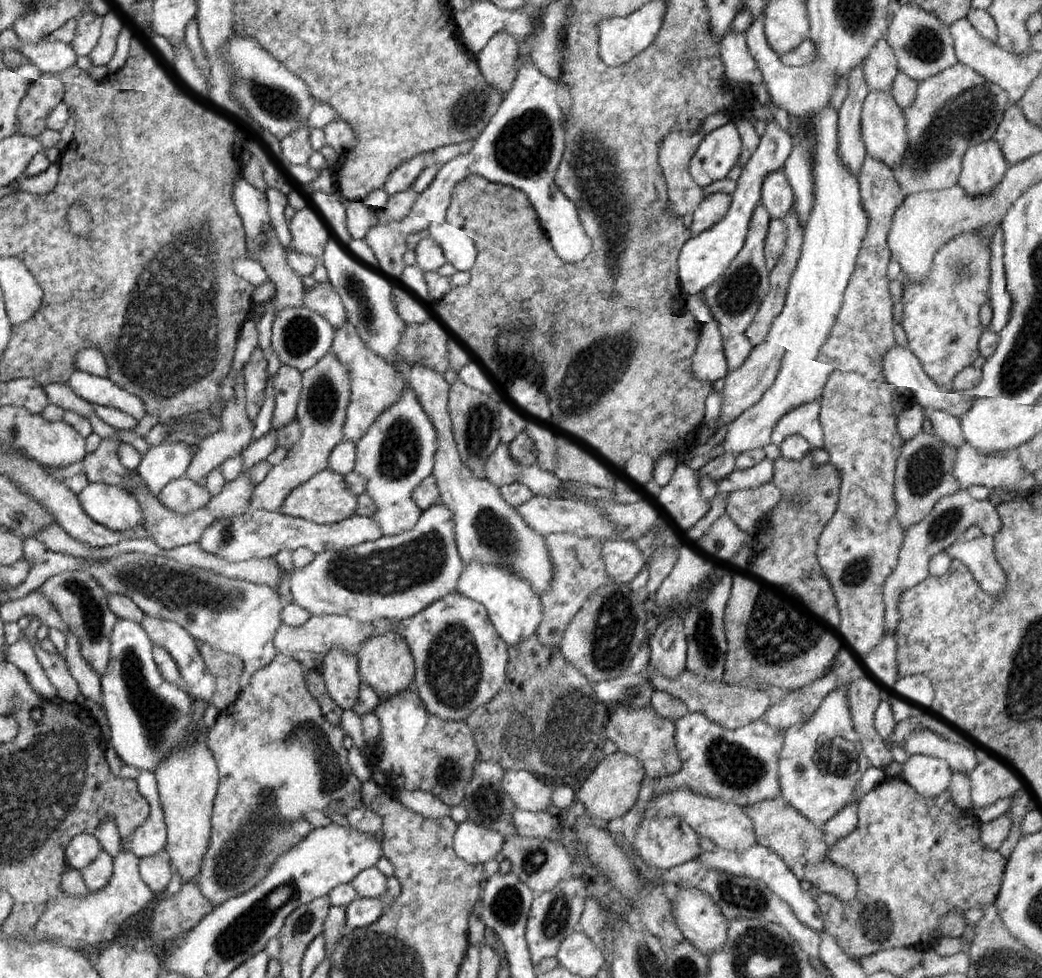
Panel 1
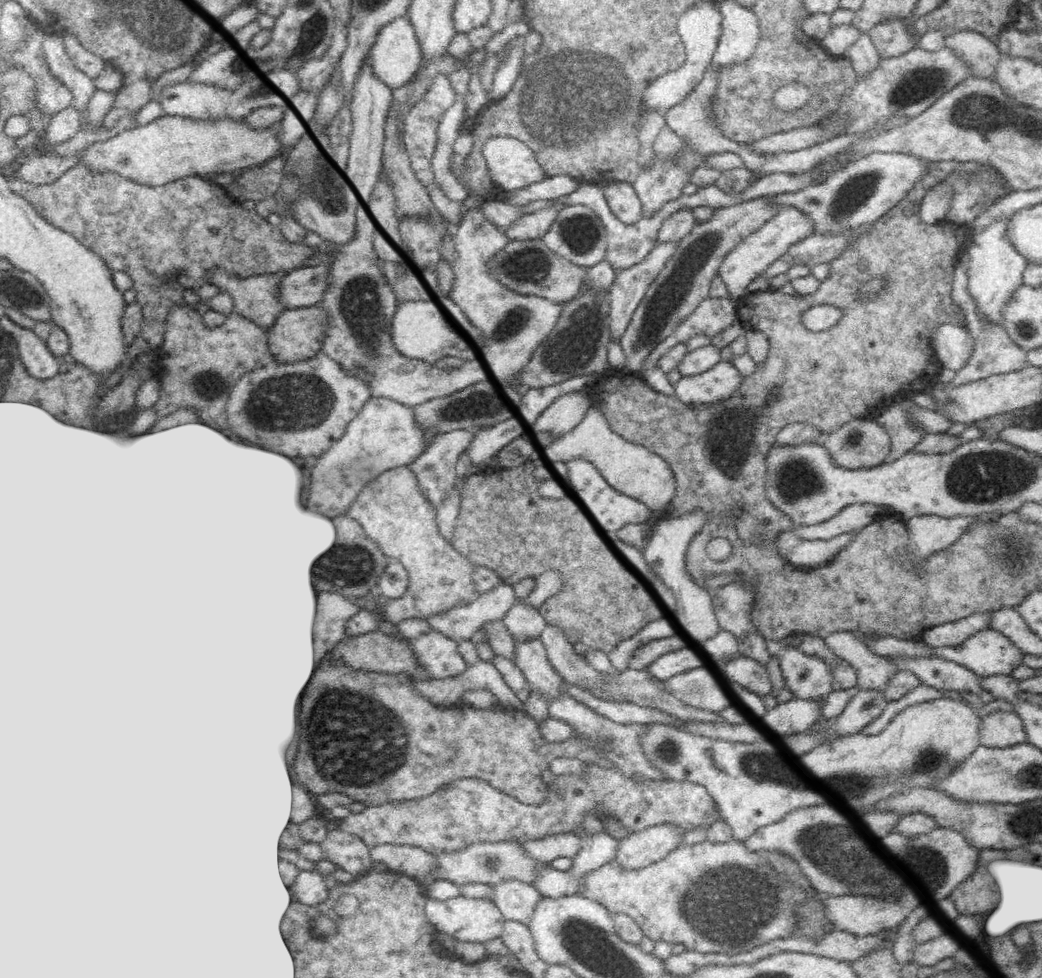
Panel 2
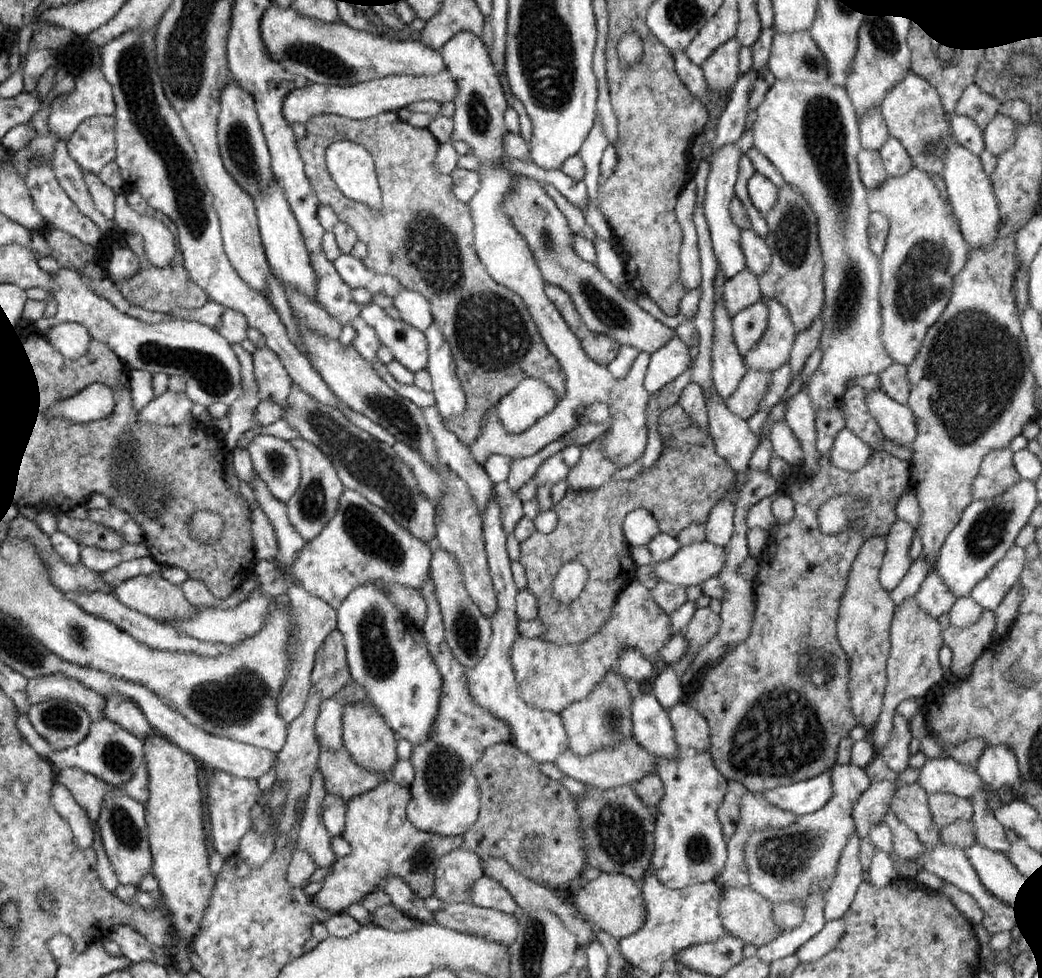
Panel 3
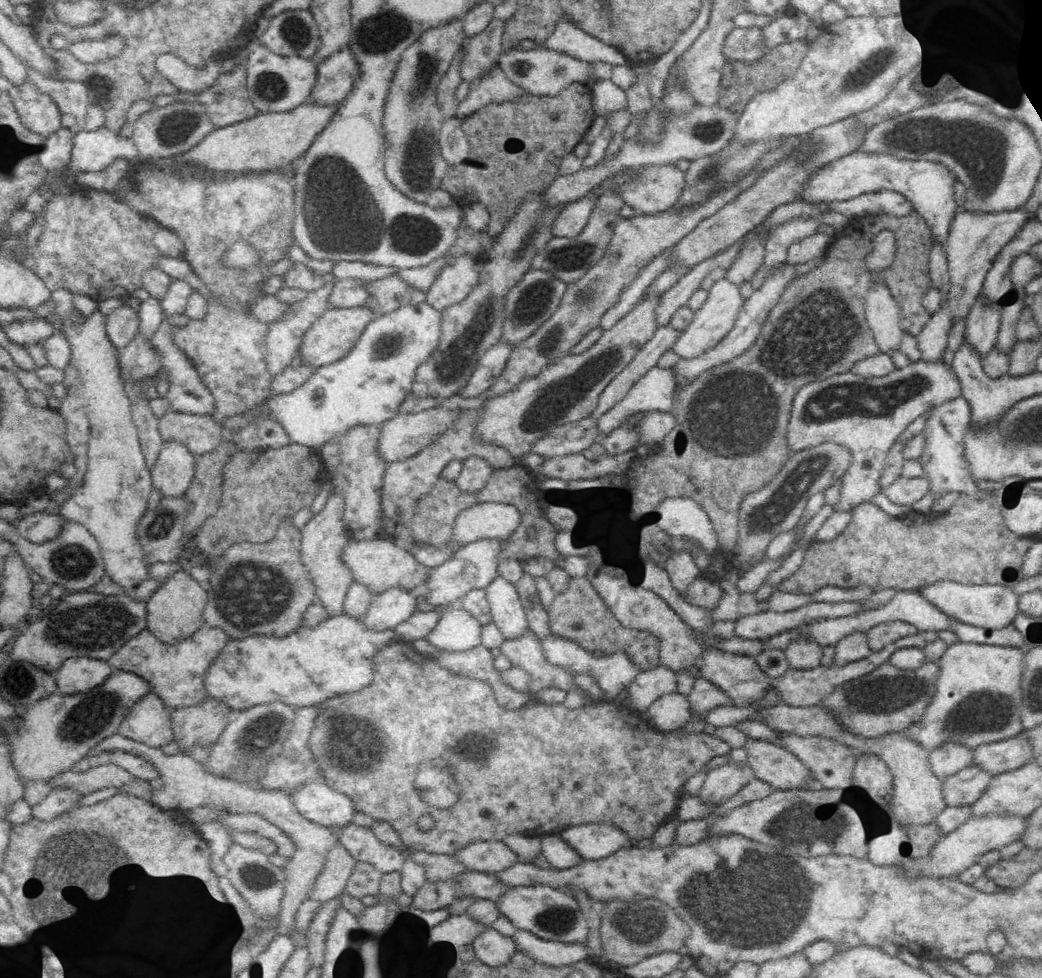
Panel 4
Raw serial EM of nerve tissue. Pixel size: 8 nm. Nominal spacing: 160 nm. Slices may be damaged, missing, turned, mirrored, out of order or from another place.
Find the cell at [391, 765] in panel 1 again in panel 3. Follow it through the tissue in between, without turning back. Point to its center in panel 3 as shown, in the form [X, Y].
[383, 842]

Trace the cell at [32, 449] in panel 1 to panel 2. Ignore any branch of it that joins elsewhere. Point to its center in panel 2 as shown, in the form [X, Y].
[469, 11]

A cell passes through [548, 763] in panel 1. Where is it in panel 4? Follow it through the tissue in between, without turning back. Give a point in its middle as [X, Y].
[259, 488]

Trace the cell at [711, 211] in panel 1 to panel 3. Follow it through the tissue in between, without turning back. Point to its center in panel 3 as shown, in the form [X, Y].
[743, 291]

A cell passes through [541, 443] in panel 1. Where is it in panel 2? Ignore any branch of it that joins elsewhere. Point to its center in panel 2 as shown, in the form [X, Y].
[628, 468]

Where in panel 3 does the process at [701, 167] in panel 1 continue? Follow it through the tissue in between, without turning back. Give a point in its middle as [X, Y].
[721, 183]

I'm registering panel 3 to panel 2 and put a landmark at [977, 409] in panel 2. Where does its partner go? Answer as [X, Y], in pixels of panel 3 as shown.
[481, 81]

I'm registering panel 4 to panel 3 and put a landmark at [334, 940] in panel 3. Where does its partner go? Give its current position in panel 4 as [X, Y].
[105, 333]

